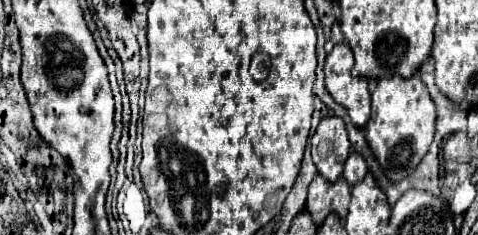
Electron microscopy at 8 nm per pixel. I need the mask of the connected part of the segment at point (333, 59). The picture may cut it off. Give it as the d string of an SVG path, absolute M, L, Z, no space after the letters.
M339 43L327 55L323 73L327 93L347 109L355 127L363 127L371 113L371 93L369 83L363 77L351 75L353 53L347 43Z

